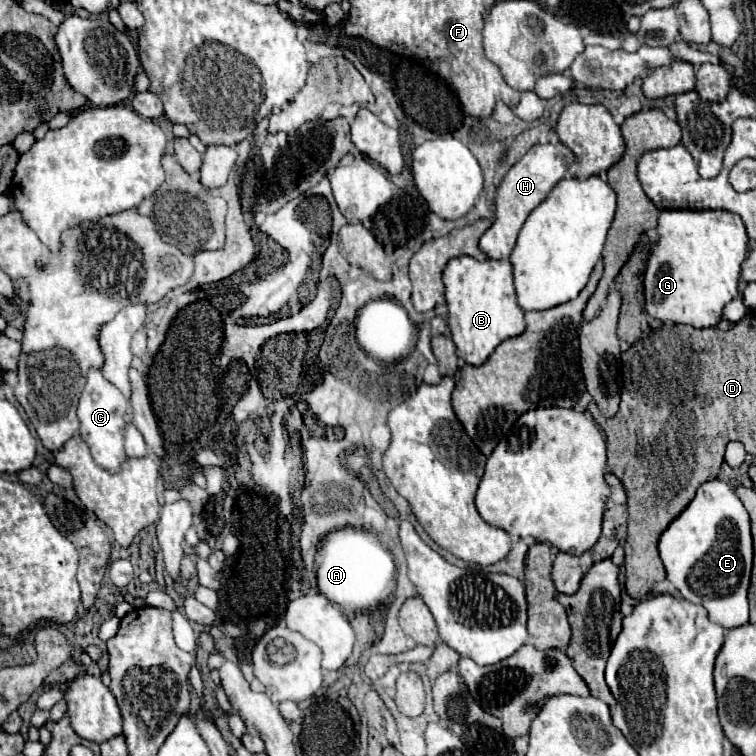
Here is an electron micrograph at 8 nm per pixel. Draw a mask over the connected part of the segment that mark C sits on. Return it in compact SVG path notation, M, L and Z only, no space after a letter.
M92 368L88 370L88 378L86 378L86 386L84 392L80 396L80 404L78 404L78 420L80 420L80 428L78 434L84 438L84 442L90 448L90 454L94 458L94 462L98 466L102 466L104 470L116 474L122 470L122 464L126 462L126 454L124 454L124 428L126 428L126 420L128 420L128 400L122 396L122 392L110 384L100 370Z

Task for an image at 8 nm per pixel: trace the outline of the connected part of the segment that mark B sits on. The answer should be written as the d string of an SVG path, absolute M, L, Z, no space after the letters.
M458 256L448 262L442 274L448 302L448 326L458 356L472 366L480 366L508 338L520 336L526 330L524 312L516 302L512 264L510 260L476 260L472 256Z

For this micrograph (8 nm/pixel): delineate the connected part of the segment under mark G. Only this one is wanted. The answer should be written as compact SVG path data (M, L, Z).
M662 210L660 218L658 218L658 234L660 240L656 244L656 248L650 254L648 266L646 266L646 274L644 274L644 292L646 292L646 312L662 322L676 322L676 324L688 324L694 328L714 328L720 320L722 320L722 310L724 306L734 300L738 296L738 278L742 274L742 262L748 256L748 234L744 228L744 222L738 214L732 214L728 210Z

